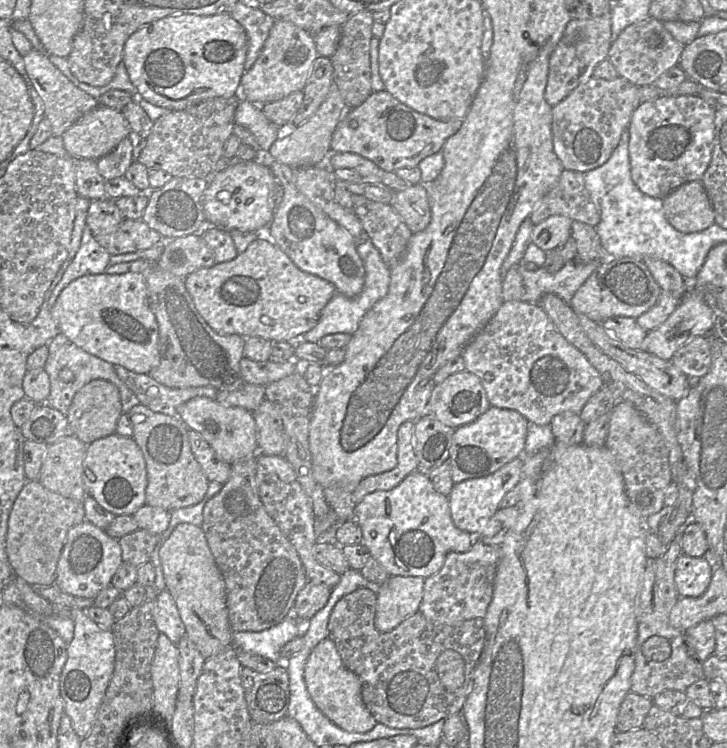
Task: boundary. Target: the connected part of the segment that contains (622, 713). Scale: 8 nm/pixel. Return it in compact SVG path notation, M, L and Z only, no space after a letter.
M630 691L620 705L616 730L627 732L641 728L652 706L652 699Z

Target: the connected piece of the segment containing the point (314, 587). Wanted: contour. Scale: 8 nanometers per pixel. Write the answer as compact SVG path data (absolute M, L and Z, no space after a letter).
M307 581L294 603L294 611L298 619L302 623L309 622L326 605L331 591L332 589L325 584Z

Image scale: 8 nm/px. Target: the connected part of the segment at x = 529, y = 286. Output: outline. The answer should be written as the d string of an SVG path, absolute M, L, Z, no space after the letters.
M531 241L518 264L525 288L522 301L540 303L545 294L555 294L570 304L575 292L603 259L584 264L569 260L554 274L545 269L545 260L546 252Z

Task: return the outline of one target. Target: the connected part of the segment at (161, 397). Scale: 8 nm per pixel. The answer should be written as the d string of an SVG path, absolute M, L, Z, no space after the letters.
M114 366L117 376L138 398L139 404L152 412L177 417L178 407L195 397L216 400L217 390L211 386L170 388L155 381L149 374L138 374L123 366Z

